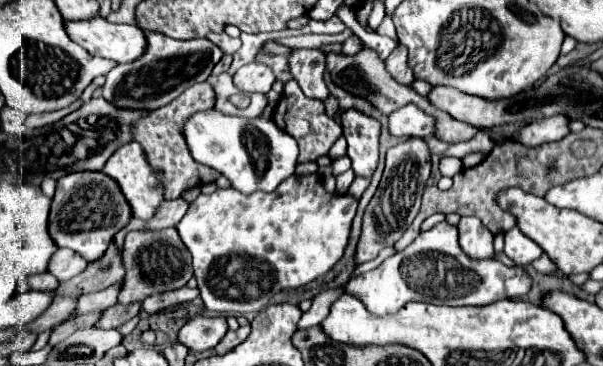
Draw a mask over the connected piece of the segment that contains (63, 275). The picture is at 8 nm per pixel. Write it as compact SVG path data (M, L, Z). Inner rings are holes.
M57 249L53 253L53 257L49 259L49 269L47 273L55 275L59 283L69 281L71 277L75 277L77 273L81 273L87 267L87 263L83 261L81 255L73 253L71 249Z

